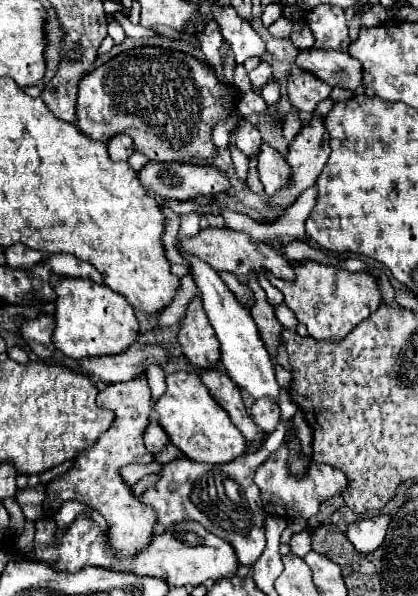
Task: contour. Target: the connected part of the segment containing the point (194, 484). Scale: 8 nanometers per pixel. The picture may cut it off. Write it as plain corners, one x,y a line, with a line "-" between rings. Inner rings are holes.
281,388
280,423
273,434
267,436
263,448
255,454
245,456
243,460
233,460
231,464
199,464
191,462
187,456
179,456
167,464
163,464
159,472
159,480
147,488
141,496
145,506
151,506
157,514
157,522
169,528
175,522
195,520
205,526
209,532
225,538
233,548
243,566
251,566
257,562
261,552
265,550
265,518
263,502
259,498
259,488
253,482
255,470
283,444
285,436
284,421
293,417
298,406
290,400
289,389

